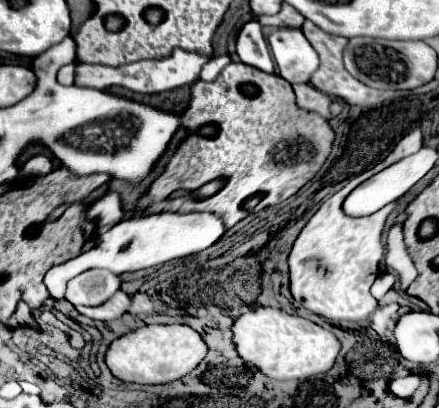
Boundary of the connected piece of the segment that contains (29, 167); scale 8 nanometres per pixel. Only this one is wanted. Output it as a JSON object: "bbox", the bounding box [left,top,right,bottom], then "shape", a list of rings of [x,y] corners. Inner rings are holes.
{"bbox":[20,153,52,175],"shape":[[[40,153],[40,155],[34,155],[30,157],[22,167],[20,167],[20,175],[44,175],[44,173],[50,173],[52,171],[52,161],[48,155]]]}

